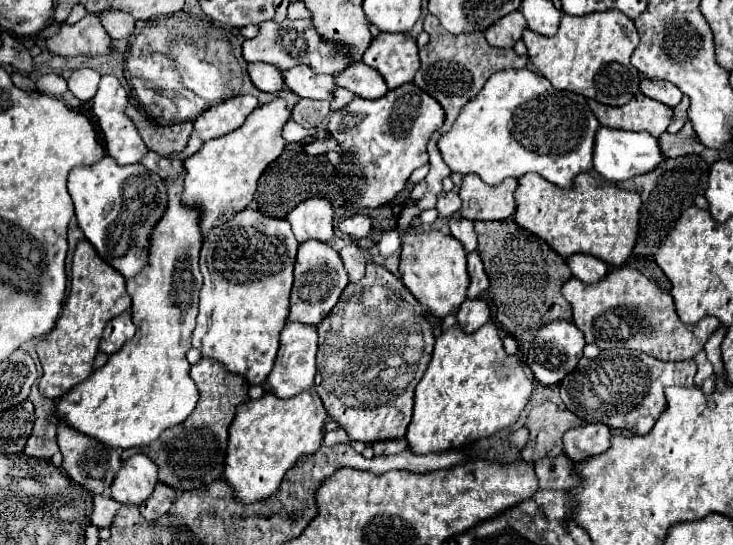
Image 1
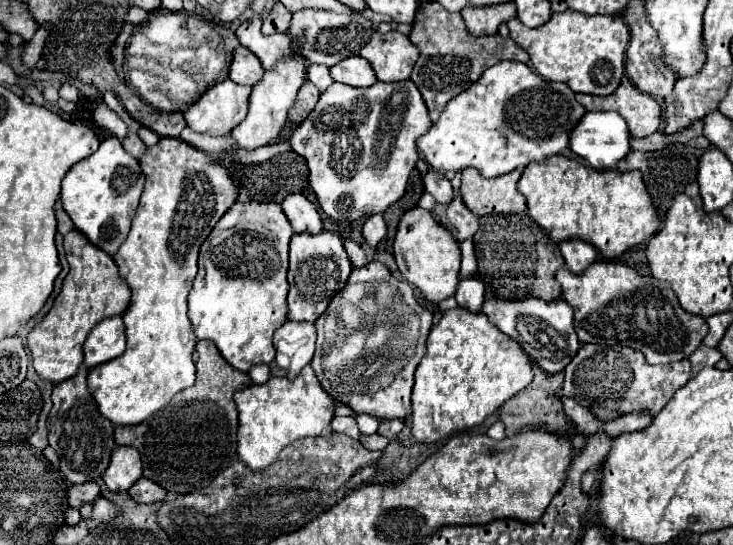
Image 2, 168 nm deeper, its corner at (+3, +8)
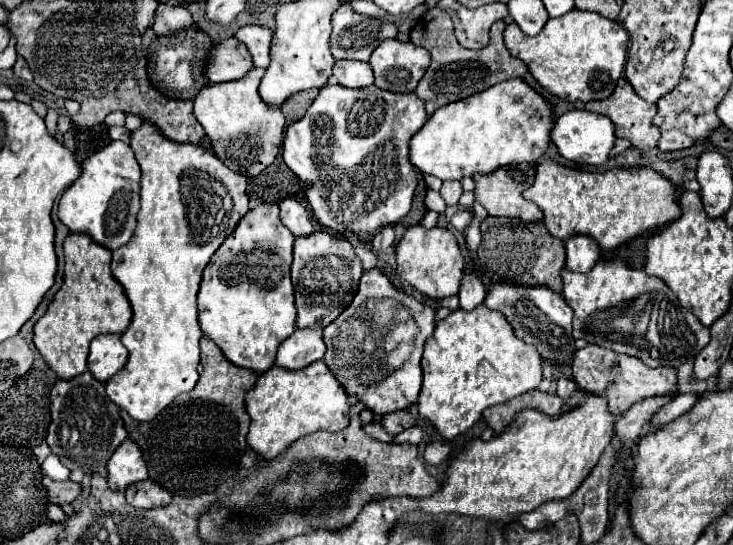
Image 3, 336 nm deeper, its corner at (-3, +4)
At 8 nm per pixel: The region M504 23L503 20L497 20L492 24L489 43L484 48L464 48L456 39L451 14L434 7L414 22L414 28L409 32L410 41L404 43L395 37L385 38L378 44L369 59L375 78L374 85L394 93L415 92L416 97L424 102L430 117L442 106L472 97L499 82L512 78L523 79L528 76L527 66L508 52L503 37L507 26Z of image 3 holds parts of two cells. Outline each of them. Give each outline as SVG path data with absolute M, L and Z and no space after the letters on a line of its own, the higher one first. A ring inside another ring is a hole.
M434 7L414 22L414 28L409 32L410 41L427 48L431 54L431 64L415 90L416 97L424 102L429 117L442 106L472 97L499 82L528 76L526 64L512 57L505 46L503 33L507 25L504 23L497 20L492 24L489 43L484 48L469 49L458 43L451 14L446 10Z
M383 39L372 52L369 64L374 73L374 85L381 90L408 94L415 92L431 64L431 54L423 46L408 41Z

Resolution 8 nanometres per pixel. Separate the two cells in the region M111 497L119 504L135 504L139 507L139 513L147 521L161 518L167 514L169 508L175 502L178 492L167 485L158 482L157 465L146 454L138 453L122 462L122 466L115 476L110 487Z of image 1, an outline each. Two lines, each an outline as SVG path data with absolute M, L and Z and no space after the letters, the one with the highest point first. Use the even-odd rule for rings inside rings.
M138 453L122 462L110 487L111 497L121 505L140 505L153 493L157 483L157 465L146 454Z
M158 482L157 485L154 486L153 493L149 495L149 498L138 505L139 513L142 514L147 521L157 520L161 518L161 515L169 512L169 508L175 502L177 494L178 492L175 491L175 489Z

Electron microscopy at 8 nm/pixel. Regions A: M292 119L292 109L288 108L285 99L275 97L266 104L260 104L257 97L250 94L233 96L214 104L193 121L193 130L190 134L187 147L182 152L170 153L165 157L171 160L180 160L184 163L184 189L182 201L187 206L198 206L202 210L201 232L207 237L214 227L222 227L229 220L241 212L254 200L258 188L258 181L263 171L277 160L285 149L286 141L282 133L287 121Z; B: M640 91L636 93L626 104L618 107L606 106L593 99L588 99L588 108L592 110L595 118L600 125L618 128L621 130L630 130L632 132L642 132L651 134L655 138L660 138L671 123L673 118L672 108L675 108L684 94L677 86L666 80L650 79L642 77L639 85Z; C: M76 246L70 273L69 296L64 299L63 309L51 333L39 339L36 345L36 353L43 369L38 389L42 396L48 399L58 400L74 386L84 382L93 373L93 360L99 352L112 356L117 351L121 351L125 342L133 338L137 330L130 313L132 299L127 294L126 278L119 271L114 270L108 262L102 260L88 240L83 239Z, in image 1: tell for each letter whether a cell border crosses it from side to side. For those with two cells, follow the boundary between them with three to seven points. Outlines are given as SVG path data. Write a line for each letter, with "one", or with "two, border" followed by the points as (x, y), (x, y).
A: two, border (260, 105), (239, 127), (222, 136), (209, 139), (184, 162)
B: two, border (639, 92), (652, 99), (661, 101), (671, 109)
C: two, border (129, 311), (123, 311), (104, 326), (98, 342), (98, 352)

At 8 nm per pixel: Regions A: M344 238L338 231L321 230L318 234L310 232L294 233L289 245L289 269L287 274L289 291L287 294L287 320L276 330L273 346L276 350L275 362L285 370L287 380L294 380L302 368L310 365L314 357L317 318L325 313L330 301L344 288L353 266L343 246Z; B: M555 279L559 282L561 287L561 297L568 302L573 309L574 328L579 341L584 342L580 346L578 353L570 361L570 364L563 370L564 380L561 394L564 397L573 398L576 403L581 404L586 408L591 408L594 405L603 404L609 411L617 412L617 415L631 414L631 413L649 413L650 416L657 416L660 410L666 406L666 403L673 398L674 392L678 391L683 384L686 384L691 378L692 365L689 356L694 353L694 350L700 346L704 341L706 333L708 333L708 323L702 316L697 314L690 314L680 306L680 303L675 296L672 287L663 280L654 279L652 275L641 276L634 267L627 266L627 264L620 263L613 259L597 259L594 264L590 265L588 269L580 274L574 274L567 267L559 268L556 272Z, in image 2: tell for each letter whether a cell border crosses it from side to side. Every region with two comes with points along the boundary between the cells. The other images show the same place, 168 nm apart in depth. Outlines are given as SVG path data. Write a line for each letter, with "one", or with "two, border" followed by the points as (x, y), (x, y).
A: two, border (287, 320), (307, 320), (314, 323)
B: two, border (585, 343), (625, 345), (637, 349), (649, 363), (653, 364), (688, 359)

